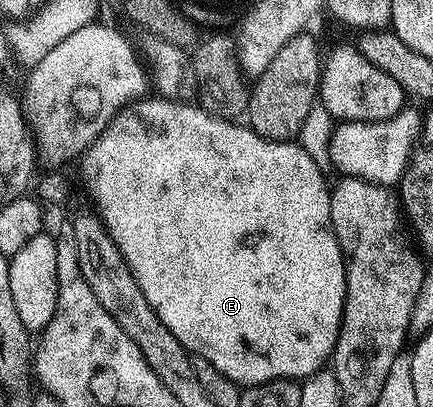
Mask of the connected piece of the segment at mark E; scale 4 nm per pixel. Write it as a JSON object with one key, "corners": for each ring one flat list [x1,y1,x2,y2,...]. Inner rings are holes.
{"corners":[[145,95,125,105,105,126,112,137,104,137,108,141,104,161,116,161,116,157,132,153,120,141,132,137,132,125,140,125,136,149,140,149,140,161,148,161,156,153,156,193,148,189,148,181,136,193,136,181,140,181,136,173,124,177,124,173,116,173,116,165,100,165,104,173,100,173,99,216,138,279,146,303,154,307,154,315,170,327,170,335,189,354,210,359,222,375,241,387,309,377,329,364,346,289,344,256,330,223,332,194,325,170,299,144,267,141,247,124,210,115,199,104,184,103],[152,197,156,197,156,213,152,213]]}

